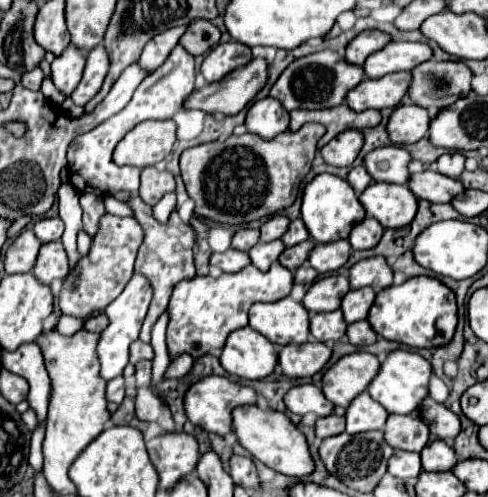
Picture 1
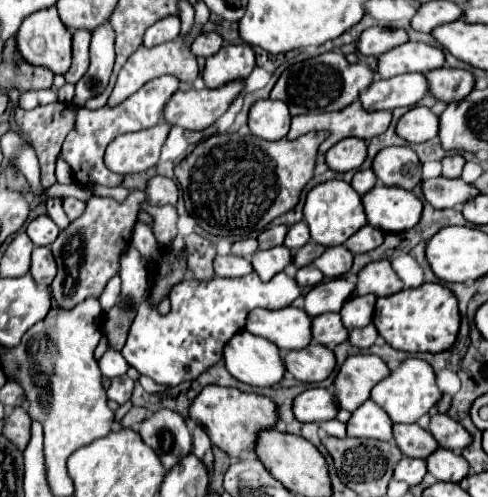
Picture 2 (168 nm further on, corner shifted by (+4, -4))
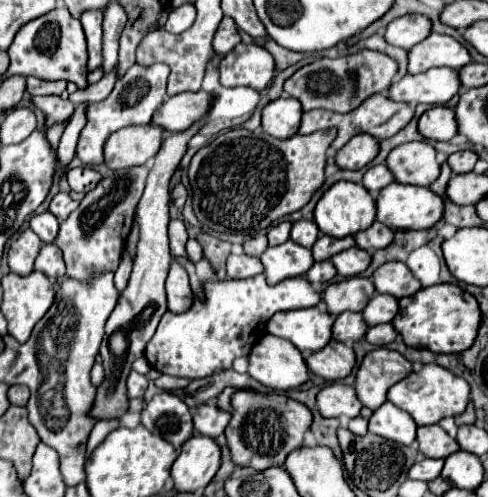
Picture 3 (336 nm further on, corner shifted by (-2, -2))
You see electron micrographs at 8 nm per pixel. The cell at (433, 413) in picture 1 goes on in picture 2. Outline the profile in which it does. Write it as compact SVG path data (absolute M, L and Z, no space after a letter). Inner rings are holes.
M436 414L430 418L430 434L442 448L454 452L460 452L472 442L472 436L464 430L464 426L446 414Z

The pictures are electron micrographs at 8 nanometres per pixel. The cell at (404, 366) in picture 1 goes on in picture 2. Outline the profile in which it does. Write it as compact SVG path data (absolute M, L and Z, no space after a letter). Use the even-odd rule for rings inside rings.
M408 358L372 388L370 398L386 410L392 422L416 422L422 414L428 414L428 410L440 400L440 390L436 386L432 366L420 358Z

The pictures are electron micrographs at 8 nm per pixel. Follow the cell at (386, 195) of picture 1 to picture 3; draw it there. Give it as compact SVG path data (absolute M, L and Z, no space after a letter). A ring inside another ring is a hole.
M392 182L380 192L376 208L378 208L378 220L386 224L390 230L426 230L432 228L444 216L444 198L424 186Z

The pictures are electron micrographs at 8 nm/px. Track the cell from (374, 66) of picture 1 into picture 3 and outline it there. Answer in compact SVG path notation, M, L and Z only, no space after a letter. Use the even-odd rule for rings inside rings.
M432 32L424 42L416 44L410 50L408 56L408 72L418 74L436 66L450 66L450 68L462 68L472 62L470 52L464 44L460 44L456 38L446 34Z

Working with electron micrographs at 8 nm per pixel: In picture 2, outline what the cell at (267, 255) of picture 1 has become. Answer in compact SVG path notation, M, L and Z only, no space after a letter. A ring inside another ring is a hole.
M276 246L270 250L256 250L256 254L252 256L254 272L264 282L268 282L274 274L282 272L290 262L292 262L292 252L286 246Z

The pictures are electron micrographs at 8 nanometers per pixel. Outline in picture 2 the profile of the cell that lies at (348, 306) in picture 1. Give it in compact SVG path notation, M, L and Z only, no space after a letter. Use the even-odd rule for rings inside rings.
M374 294L352 296L340 310L344 326L354 330L354 328L362 328L362 326L370 324L372 322L372 312L374 312L374 302L376 302Z

